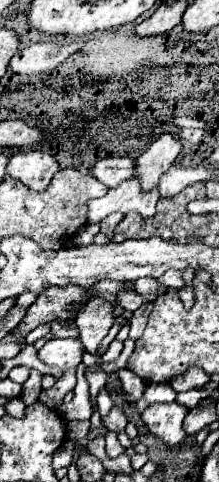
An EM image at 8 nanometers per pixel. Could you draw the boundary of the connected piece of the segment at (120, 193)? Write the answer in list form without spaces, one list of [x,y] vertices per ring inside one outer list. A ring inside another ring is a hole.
[[[136,177],[122,181],[104,197],[88,201],[88,223],[100,223],[114,211],[120,211],[124,215],[130,211],[138,211],[144,217],[154,217],[158,195],[158,187],[154,187],[154,191],[142,191],[142,185]]]

